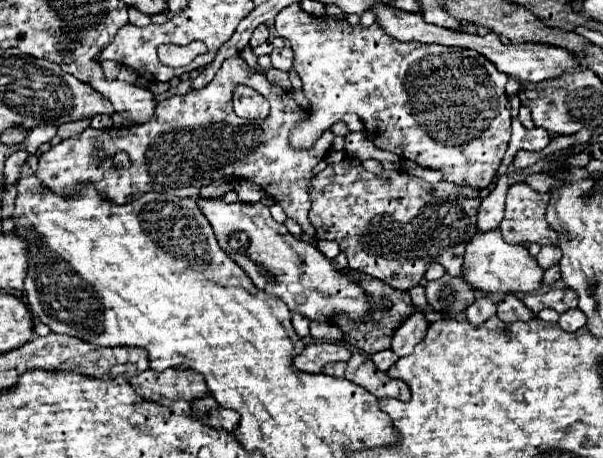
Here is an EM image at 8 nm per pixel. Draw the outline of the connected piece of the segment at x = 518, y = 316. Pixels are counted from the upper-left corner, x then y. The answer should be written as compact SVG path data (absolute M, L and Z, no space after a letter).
M505 295L497 305L497 313L505 323L515 323L515 321L527 323L535 319L535 313L517 295Z

